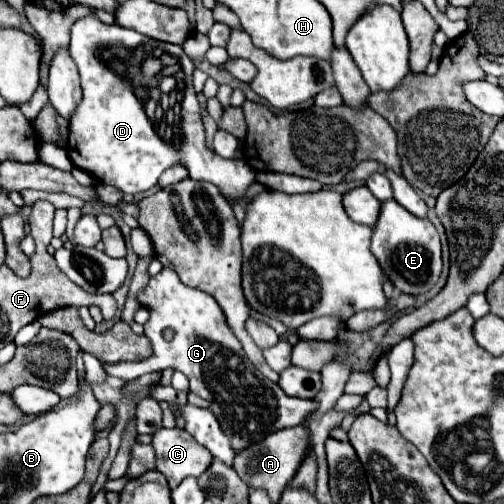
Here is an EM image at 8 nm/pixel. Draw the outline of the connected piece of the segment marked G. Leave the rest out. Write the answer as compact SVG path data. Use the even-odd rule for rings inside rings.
M168 267L150 279L148 287L138 295L138 299L150 311L144 333L152 341L154 353L152 357L136 363L112 365L102 361L102 367L108 375L130 381L144 373L162 371L168 367L182 371L190 379L190 391L210 403L210 411L218 419L222 431L228 435L236 453L258 443L258 439L266 439L266 435L272 435L274 431L304 423L306 415L314 411L312 399L288 397L276 383L266 379L250 363L250 359L246 359L238 337L230 331L226 317L212 295L186 287ZM166 329L174 331L170 341L164 339Z

